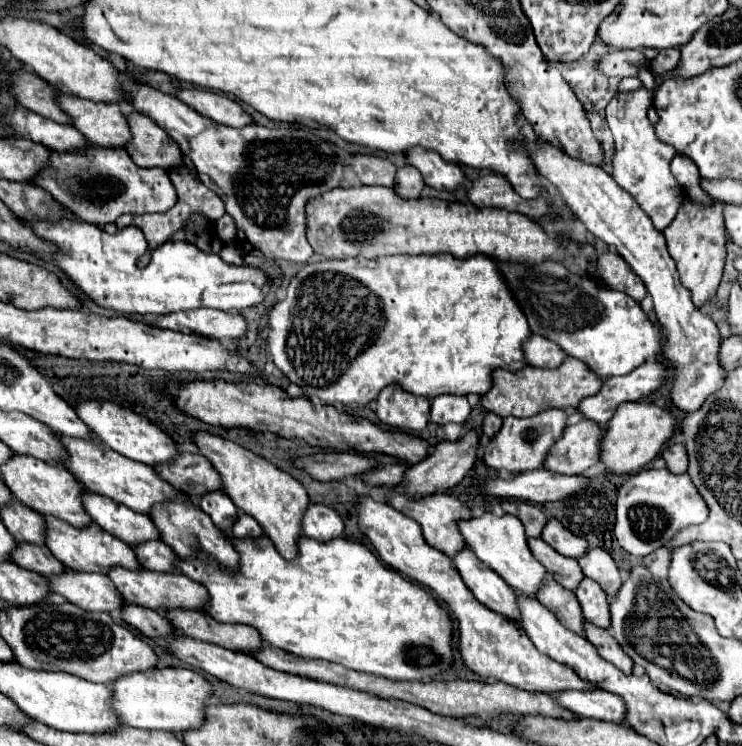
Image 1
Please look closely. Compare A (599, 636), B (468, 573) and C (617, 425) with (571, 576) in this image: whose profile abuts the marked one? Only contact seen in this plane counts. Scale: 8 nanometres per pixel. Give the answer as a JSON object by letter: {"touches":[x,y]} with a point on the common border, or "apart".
{"A":"apart","B":"apart","C":"apart"}

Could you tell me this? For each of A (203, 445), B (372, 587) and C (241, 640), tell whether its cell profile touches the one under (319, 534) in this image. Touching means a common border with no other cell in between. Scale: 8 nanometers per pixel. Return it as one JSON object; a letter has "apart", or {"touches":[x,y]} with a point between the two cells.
{"A":{"touches":[302,518]},"B":{"touches":[321,541]},"C":"apart"}

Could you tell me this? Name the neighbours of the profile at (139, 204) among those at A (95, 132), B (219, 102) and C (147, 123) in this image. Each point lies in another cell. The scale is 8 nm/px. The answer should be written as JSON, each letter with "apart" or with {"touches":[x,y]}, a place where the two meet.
{"A":{"touches":[107,147]},"B":"apart","C":{"touches":[140,165]}}

